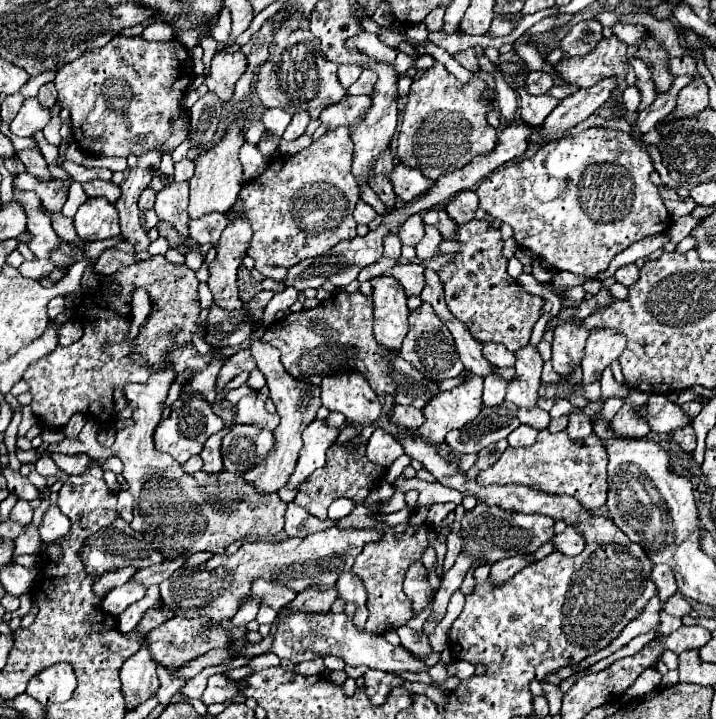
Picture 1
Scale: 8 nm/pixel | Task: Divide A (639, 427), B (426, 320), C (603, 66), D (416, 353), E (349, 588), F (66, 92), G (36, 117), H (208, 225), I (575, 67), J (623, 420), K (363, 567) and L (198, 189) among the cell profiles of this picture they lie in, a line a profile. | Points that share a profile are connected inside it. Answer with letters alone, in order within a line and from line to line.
A J
B D
C I
E
F
G
H
K
L

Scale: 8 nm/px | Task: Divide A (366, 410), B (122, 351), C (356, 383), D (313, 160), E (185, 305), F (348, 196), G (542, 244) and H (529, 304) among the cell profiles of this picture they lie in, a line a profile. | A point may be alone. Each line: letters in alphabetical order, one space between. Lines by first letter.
A C
B E
D F
G
H

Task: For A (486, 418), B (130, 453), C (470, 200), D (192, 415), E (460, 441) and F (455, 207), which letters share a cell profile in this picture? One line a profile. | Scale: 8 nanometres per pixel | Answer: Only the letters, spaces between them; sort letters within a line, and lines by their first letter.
A E
B
C F
D

